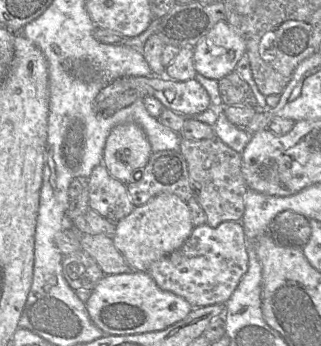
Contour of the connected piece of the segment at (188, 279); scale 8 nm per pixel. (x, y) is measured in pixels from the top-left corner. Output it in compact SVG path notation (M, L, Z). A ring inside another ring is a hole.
M224 221L217 227L203 224L194 227L189 238L178 249L154 262L148 269L160 289L187 300L193 308L226 304L248 269L246 237L241 221Z

